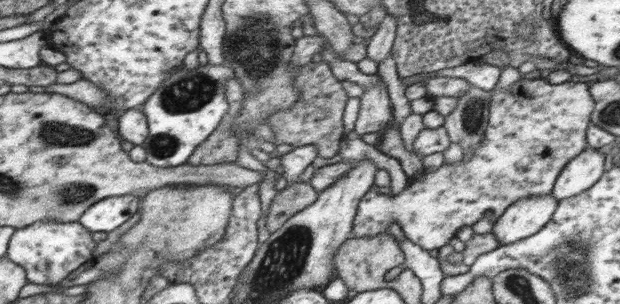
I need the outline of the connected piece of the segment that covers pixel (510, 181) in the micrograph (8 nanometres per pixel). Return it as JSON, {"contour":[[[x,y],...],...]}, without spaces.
{"contour":[[[520,78],[515,85],[510,86],[508,92],[495,93],[493,100],[490,102],[489,116],[487,125],[485,126],[484,136],[482,137],[481,144],[475,149],[474,154],[466,160],[466,162],[457,164],[446,164],[443,162],[432,173],[425,173],[419,175],[415,181],[408,182],[404,189],[398,194],[389,197],[387,194],[381,194],[377,191],[377,186],[374,186],[374,190],[369,190],[369,193],[364,194],[362,198],[362,206],[358,206],[358,222],[354,222],[354,238],[365,238],[377,236],[380,233],[385,233],[388,225],[395,222],[402,232],[404,237],[412,244],[422,248],[424,251],[430,251],[432,249],[439,249],[448,243],[448,240],[455,236],[456,230],[461,226],[472,226],[482,219],[488,219],[491,223],[497,221],[499,217],[504,213],[506,208],[514,205],[514,202],[521,201],[522,198],[544,196],[549,194],[553,190],[553,186],[559,176],[561,170],[566,164],[577,154],[580,154],[584,149],[588,148],[587,133],[589,125],[592,123],[592,112],[595,106],[593,97],[589,94],[588,83],[577,82],[563,82],[562,84],[548,84],[544,79],[525,79]]]}

